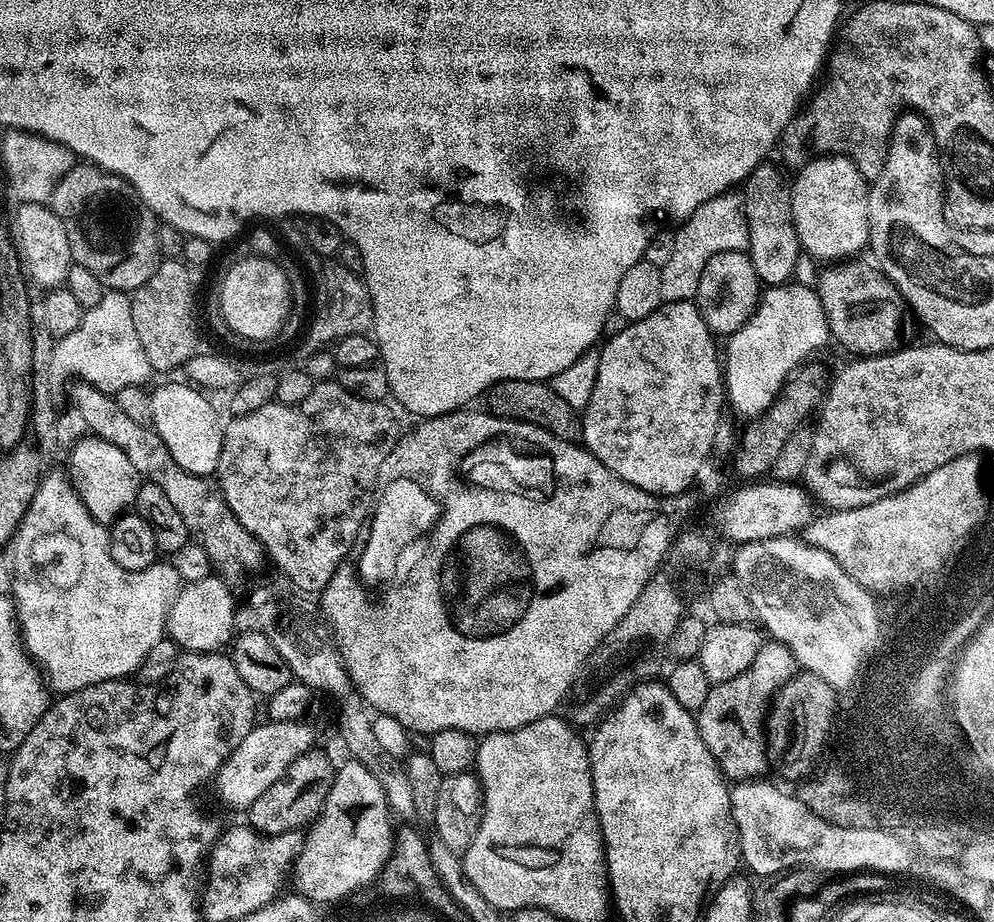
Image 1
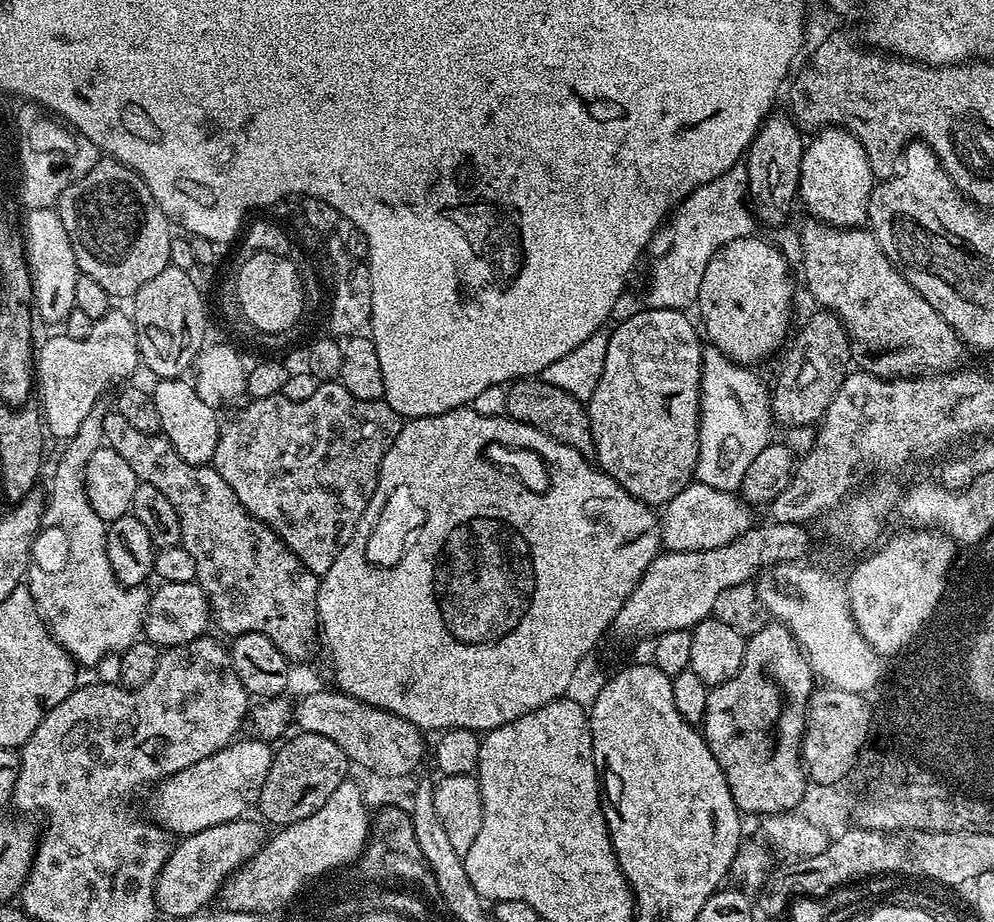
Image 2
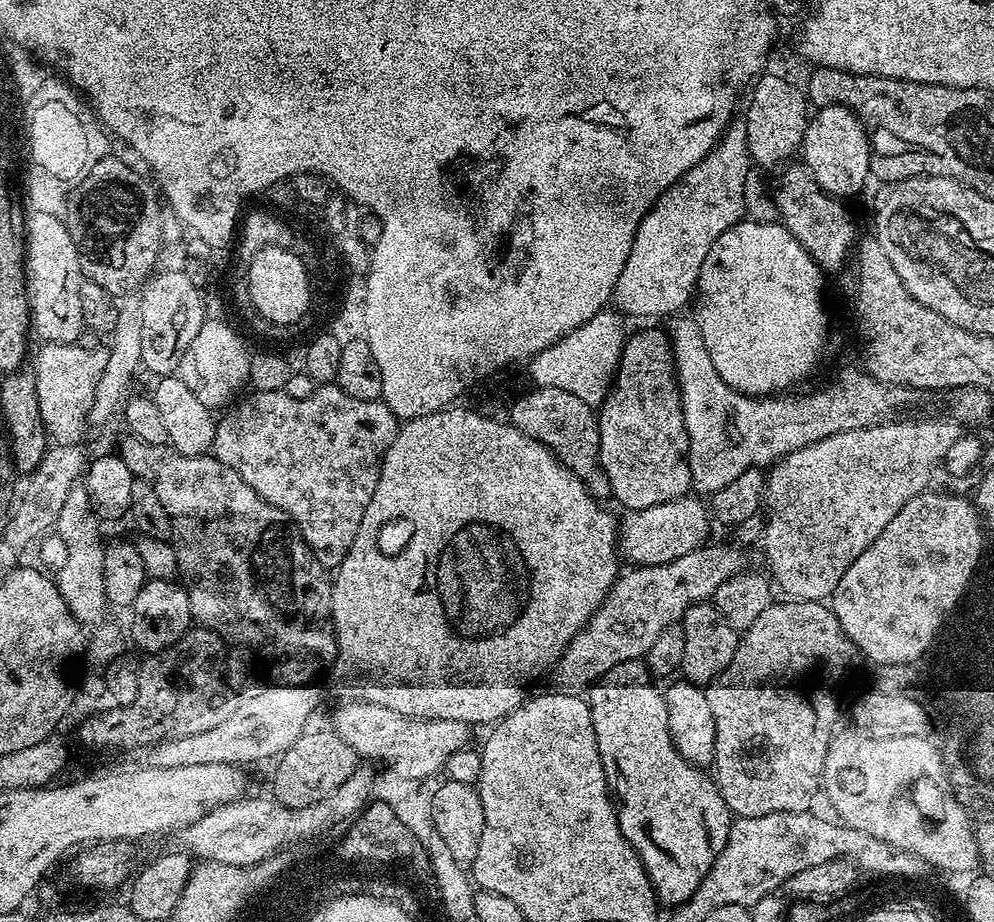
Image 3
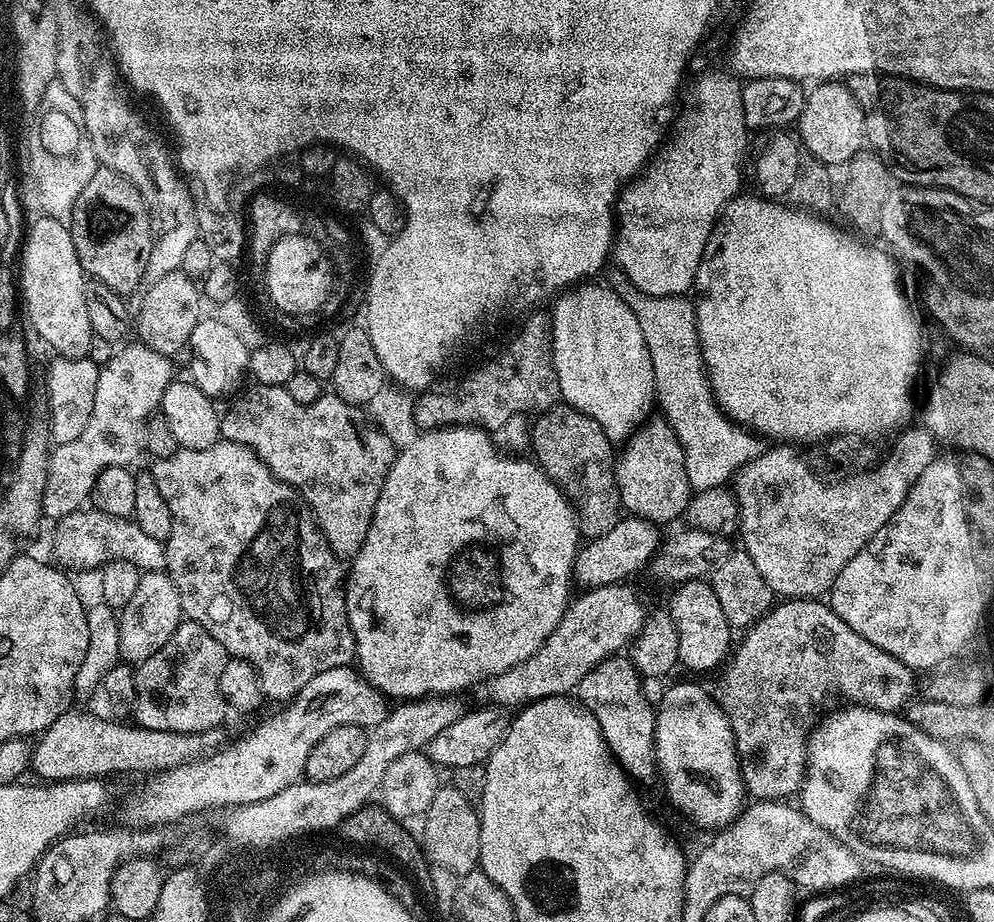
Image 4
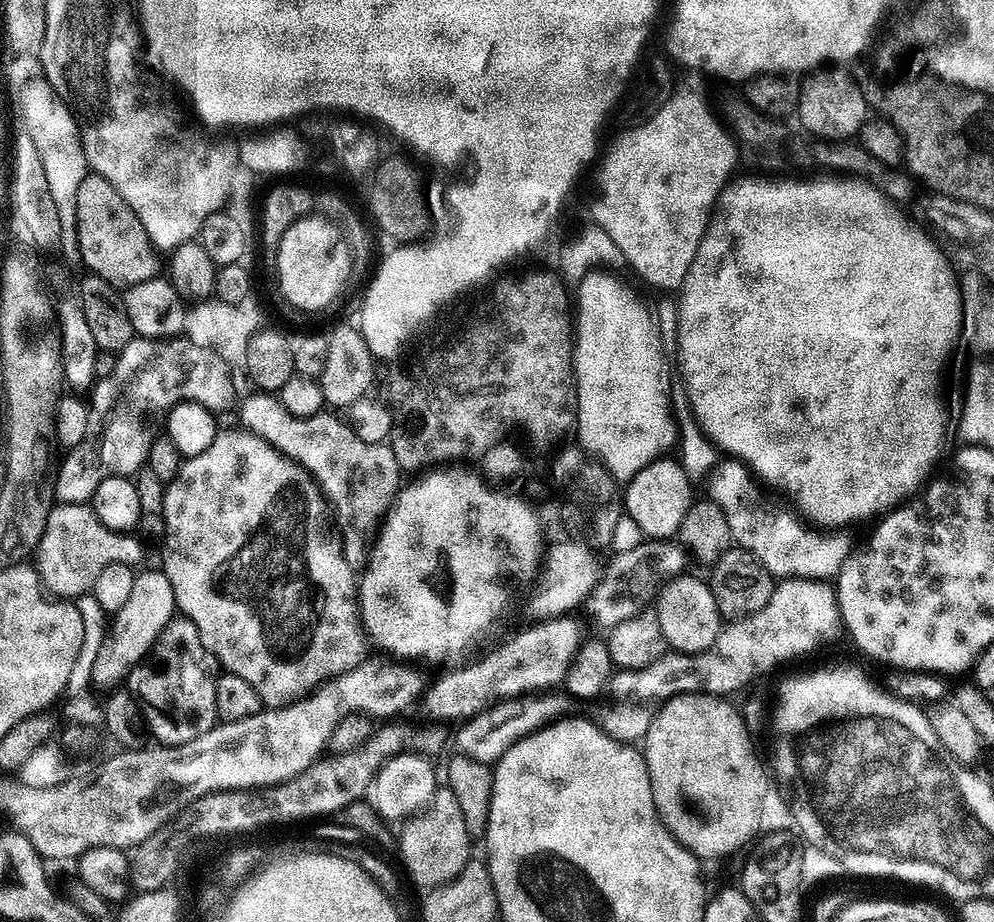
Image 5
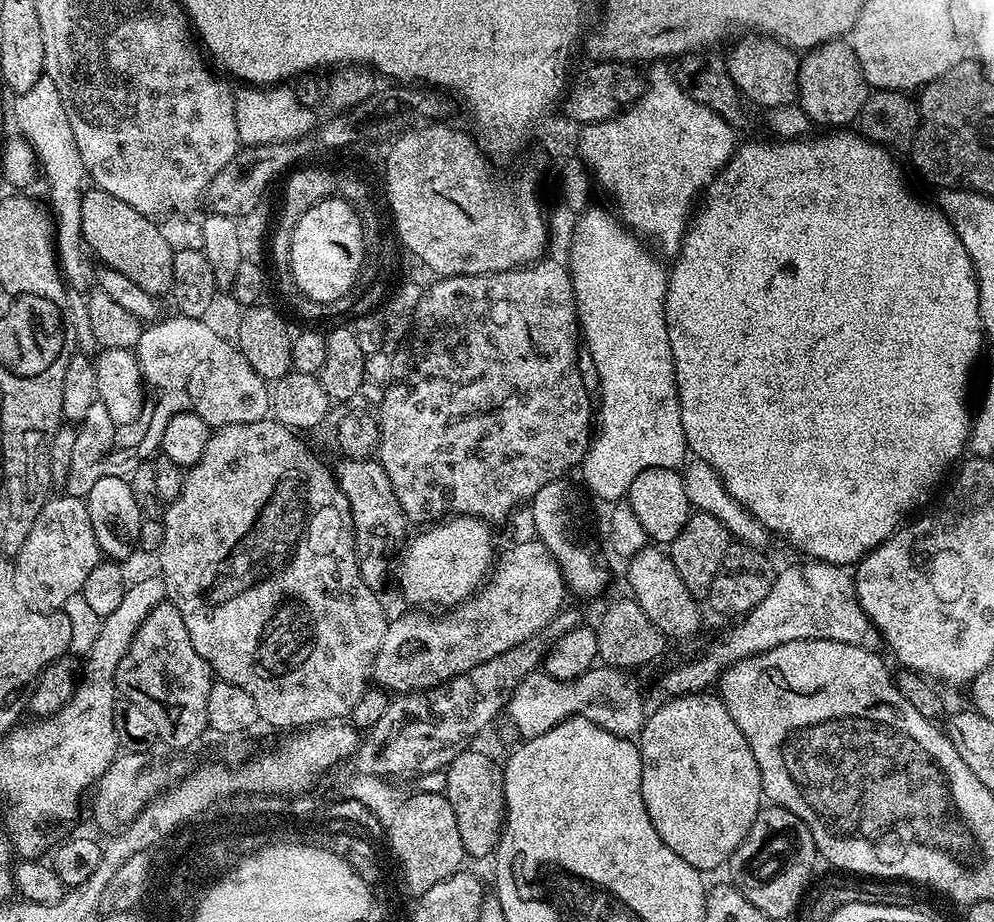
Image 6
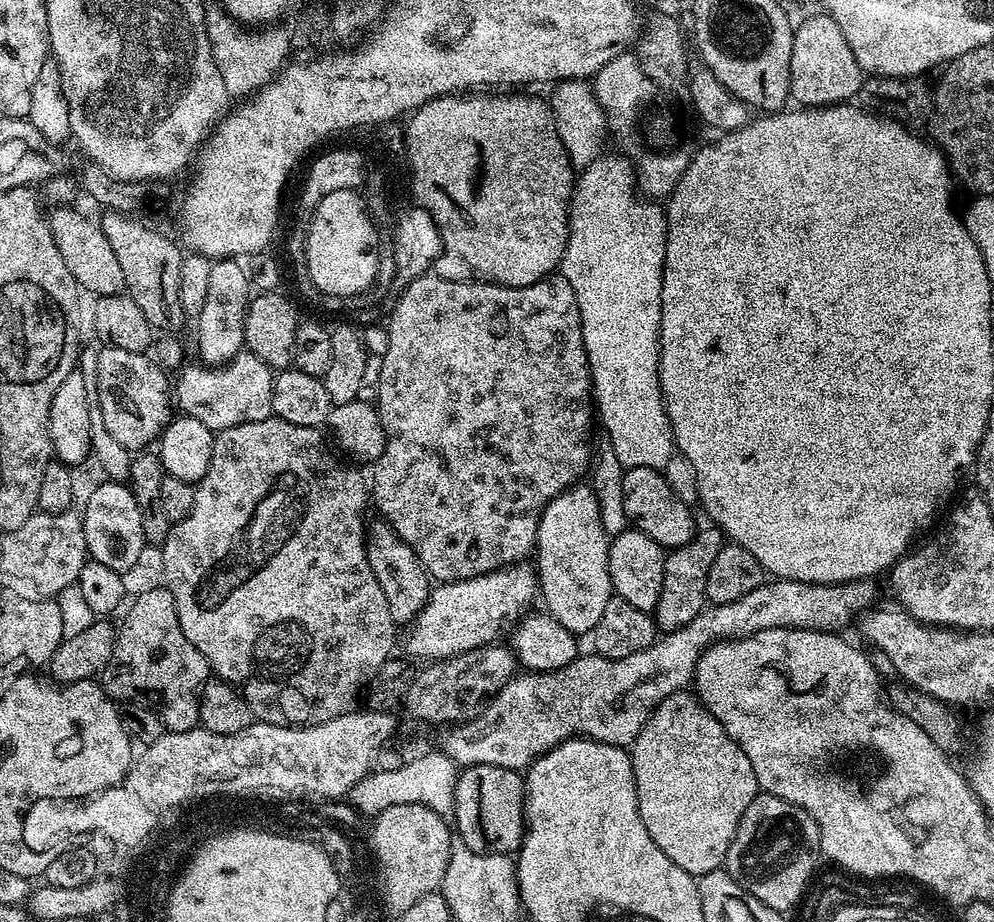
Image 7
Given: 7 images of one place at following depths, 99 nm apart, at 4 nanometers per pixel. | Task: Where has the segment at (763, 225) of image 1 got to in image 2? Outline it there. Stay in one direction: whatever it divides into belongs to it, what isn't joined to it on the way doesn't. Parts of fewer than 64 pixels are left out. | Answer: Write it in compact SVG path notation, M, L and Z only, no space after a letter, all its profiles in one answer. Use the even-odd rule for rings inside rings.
M769 115L756 131L752 145L746 153L748 169L748 198L755 215L768 224L780 224L788 216L788 211L798 200L802 154L806 147L801 129L796 127L791 115Z

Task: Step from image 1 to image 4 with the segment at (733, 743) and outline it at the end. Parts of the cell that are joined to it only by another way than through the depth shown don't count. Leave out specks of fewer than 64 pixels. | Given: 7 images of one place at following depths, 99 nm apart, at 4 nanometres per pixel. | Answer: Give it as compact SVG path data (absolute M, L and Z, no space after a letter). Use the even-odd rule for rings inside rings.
M788 598L769 608L743 633L744 641L735 645L730 659L723 665L718 691L720 709L732 727L744 790L753 801L784 802L789 799L787 796L795 797L799 793L800 783L804 780L800 774L802 739L811 733L814 727L812 715L824 696L837 692L848 699L845 701L849 705L861 704L863 708L879 712L899 713L912 704L914 694L918 692L914 669L874 646L874 642L866 642L862 634L850 630L850 626L838 618L832 607L820 603L824 602L816 598Z

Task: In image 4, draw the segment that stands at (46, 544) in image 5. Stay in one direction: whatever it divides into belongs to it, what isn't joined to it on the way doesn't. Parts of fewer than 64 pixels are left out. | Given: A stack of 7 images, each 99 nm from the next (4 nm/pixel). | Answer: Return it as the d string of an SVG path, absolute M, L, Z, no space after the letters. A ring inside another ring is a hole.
M79 510L66 517L55 521L56 533L52 536L52 552L56 555L55 563L61 569L73 570L72 568L93 568L99 570L108 563L109 560L125 560L134 562L141 573L163 572L168 567L168 549L165 541L158 538L150 538L150 534L145 534L142 526L136 524L135 519L126 516L111 516L105 512L95 510Z

